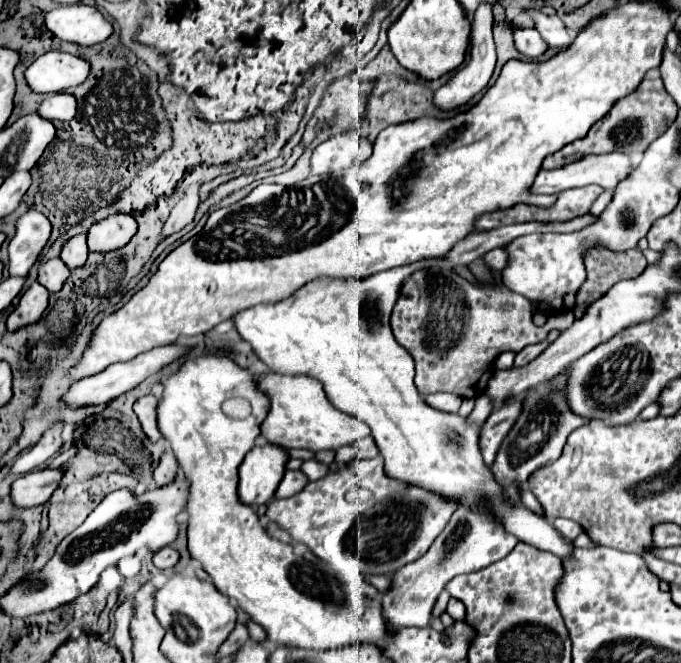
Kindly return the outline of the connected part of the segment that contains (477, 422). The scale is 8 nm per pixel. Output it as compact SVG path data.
M450 251L448 257L442 257L440 261L436 259L416 261L416 265L404 265L404 269L388 269L384 273L376 273L362 281L318 277L318 281L310 281L308 285L300 287L292 297L286 297L284 301L278 301L272 305L256 305L252 309L244 309L236 313L232 321L240 337L252 345L254 353L268 369L276 373L310 375L320 379L324 385L324 391L328 393L328 399L338 409L362 419L372 429L372 437L380 449L380 455L384 457L384 471L388 477L408 485L420 485L420 489L428 489L430 493L436 493L438 497L444 497L448 501L456 501L462 507L480 507L486 513L490 513L496 521L502 521L500 525L508 533L512 533L518 541L536 545L536 549L546 549L550 553L556 553L556 557L564 559L568 557L568 553L572 553L574 543L566 539L542 515L532 513L524 505L512 503L510 499L506 499L504 487L496 481L496 477L492 477L492 469L484 465L484 459L480 453L480 429L482 429L482 423L486 423L486 419L492 413L492 401L486 395L480 395L474 411L468 417L430 409L430 405L422 401L424 397L418 393L414 385L412 355L404 347L400 347L400 343L394 339L390 329L392 307L400 297L402 283L416 269L426 269L432 265L442 265L442 267L466 265L470 261L480 259L484 253L486 251Z

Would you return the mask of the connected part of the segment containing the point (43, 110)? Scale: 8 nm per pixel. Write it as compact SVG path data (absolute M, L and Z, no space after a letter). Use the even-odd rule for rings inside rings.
M68 93L46 95L38 103L36 113L48 121L70 121L76 115L76 99Z

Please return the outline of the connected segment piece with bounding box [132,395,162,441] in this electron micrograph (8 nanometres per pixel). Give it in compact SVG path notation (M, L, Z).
M146 395L146 397L140 397L132 407L140 425L142 425L144 435L150 441L158 441L162 437L156 427L156 403L158 403L158 399L154 395Z

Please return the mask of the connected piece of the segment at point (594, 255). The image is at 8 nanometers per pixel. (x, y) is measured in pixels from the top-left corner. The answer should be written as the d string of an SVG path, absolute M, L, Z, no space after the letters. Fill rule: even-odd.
M588 249L584 255L586 263L586 281L580 293L576 293L576 305L588 307L594 299L608 293L608 289L622 281L638 277L644 271L646 259L640 251L628 249L624 253L612 253L610 249Z

